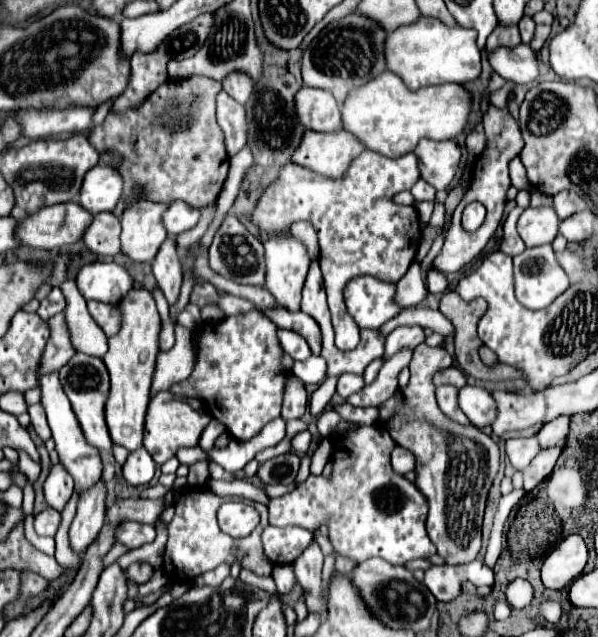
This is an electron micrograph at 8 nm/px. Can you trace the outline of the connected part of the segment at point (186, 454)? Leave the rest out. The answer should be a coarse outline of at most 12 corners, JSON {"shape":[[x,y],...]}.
{"shape":[[199,446],[181,448],[177,458],[181,464],[195,464],[199,460],[211,462],[207,452]]}

